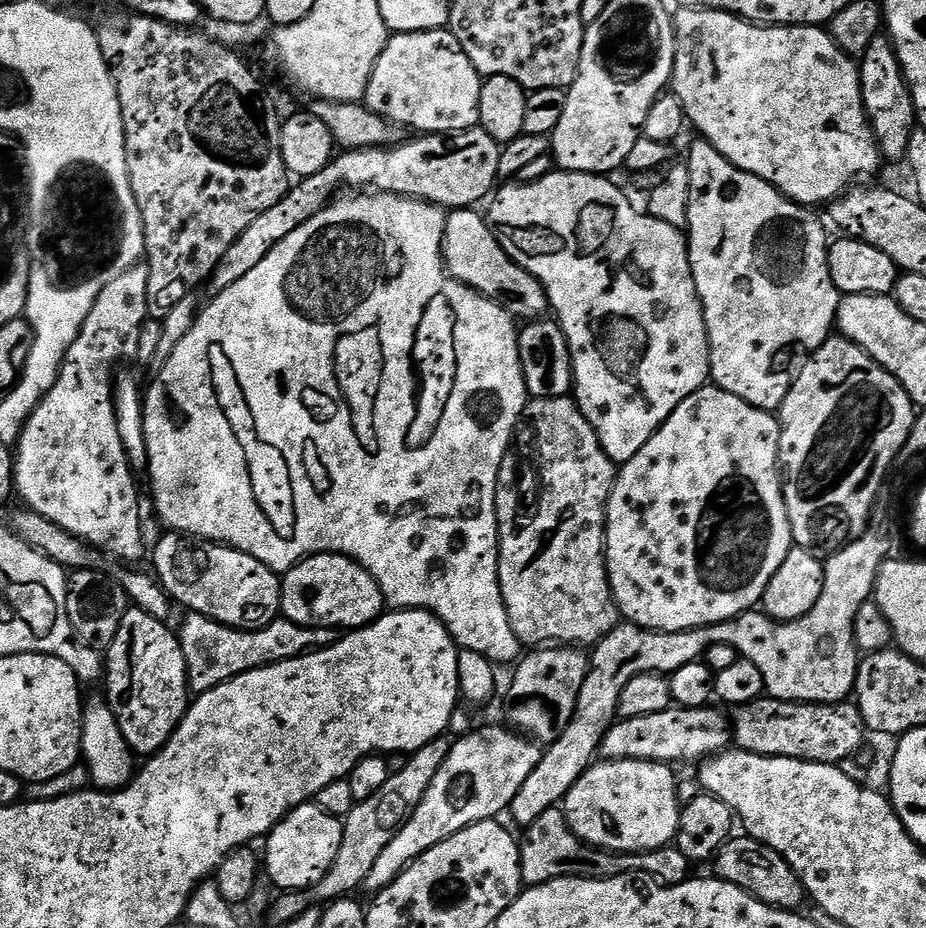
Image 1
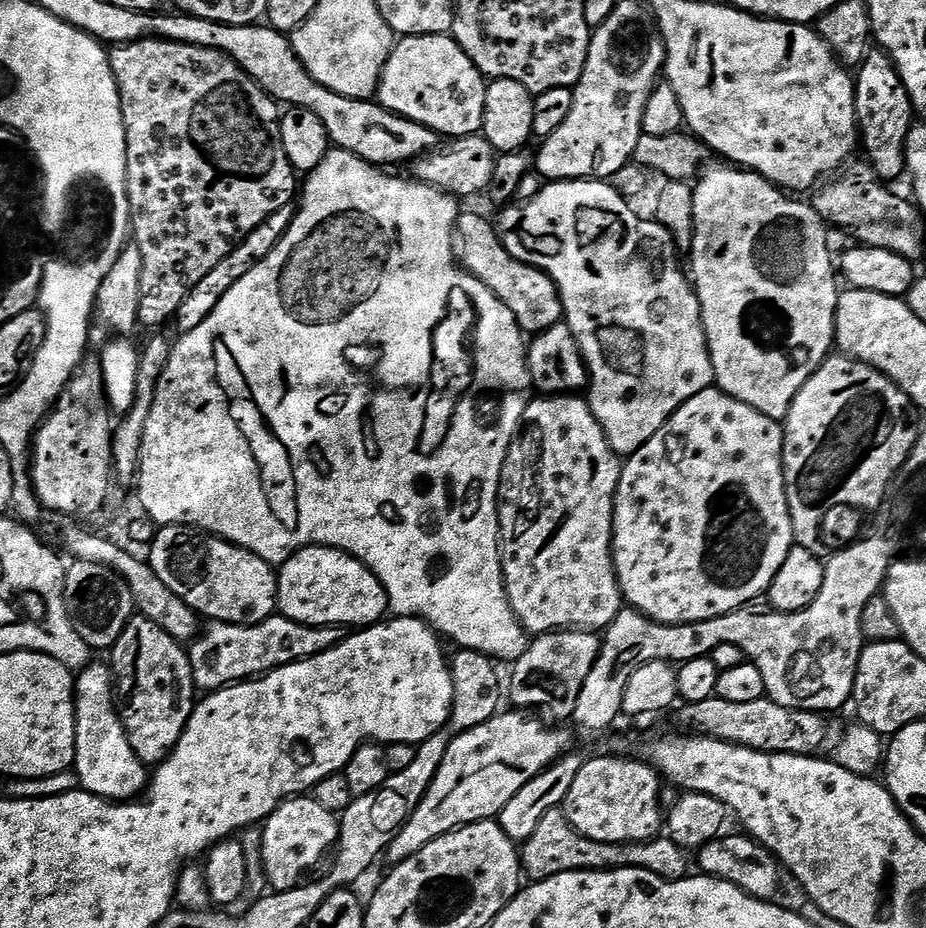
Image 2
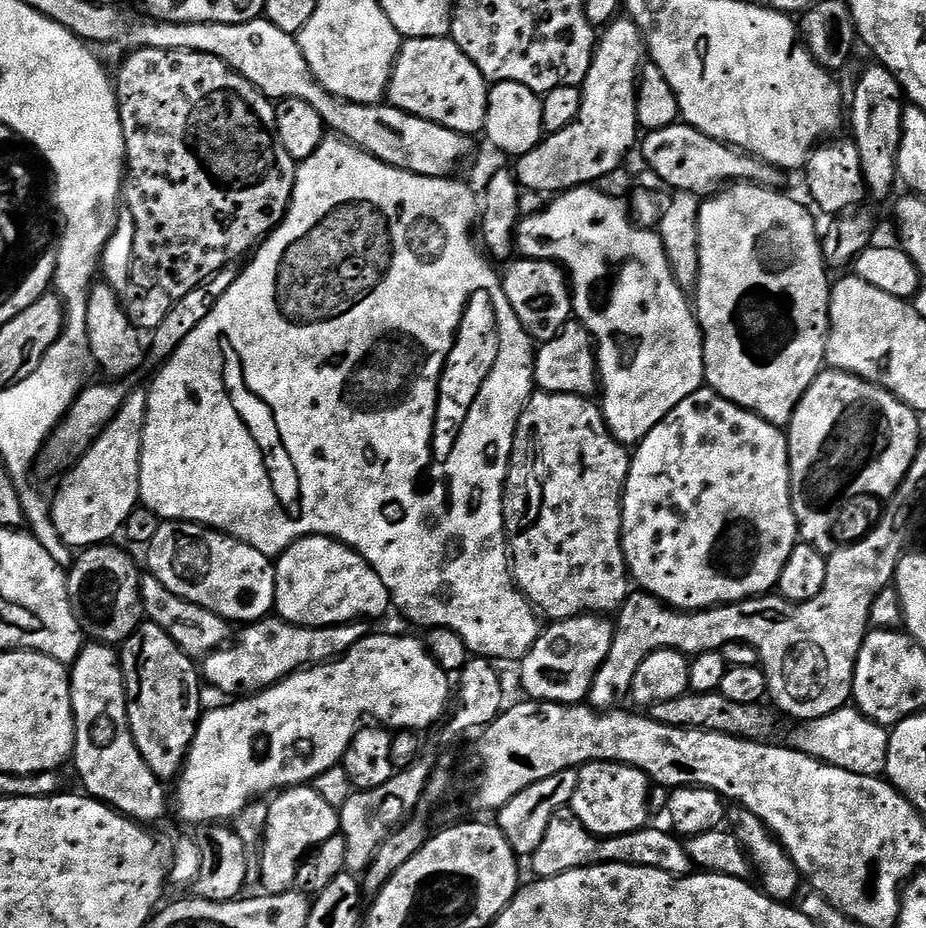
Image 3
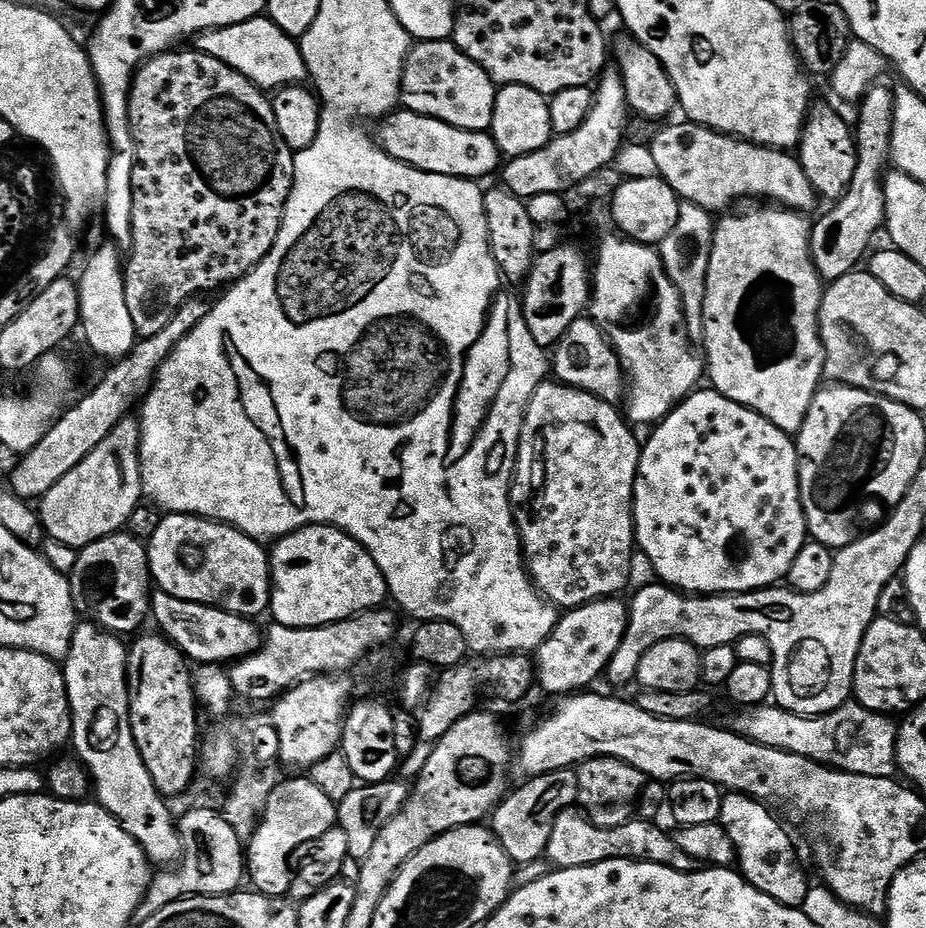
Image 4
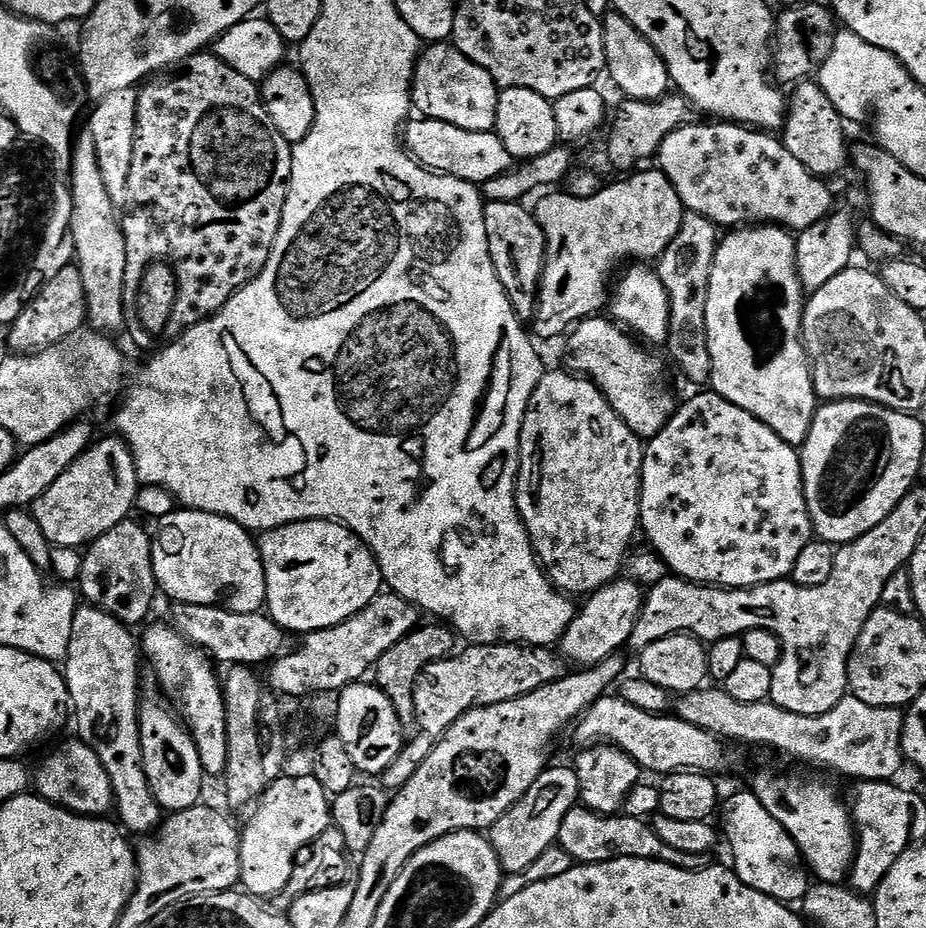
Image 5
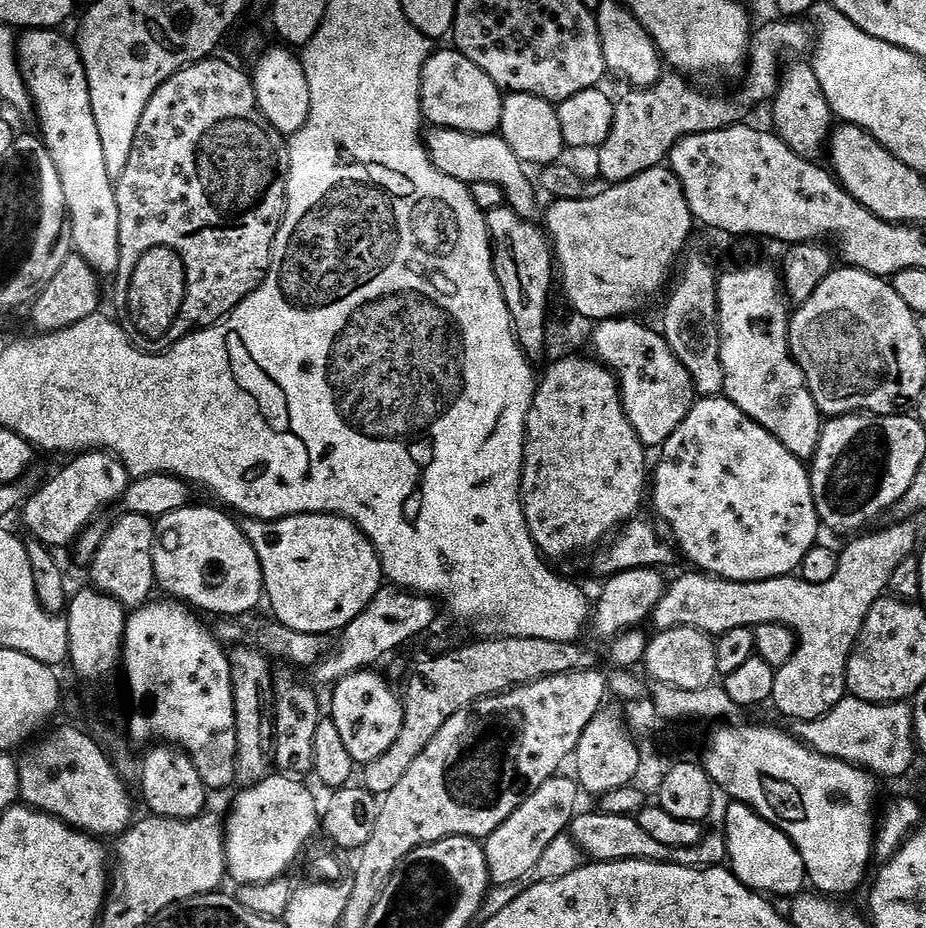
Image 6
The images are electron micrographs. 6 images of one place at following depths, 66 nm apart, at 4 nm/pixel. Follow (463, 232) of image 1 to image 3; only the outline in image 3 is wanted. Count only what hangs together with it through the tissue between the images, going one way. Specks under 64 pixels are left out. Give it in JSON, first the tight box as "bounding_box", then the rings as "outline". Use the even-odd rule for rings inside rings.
{"bounding_box":[502,258,574,342],"outline":[[[516,258],[508,266],[509,268],[503,269],[502,272],[504,293],[514,314],[518,314],[518,322],[522,322],[526,334],[536,342],[543,342],[557,336],[562,326],[569,323],[574,316],[568,273],[552,260]]]}

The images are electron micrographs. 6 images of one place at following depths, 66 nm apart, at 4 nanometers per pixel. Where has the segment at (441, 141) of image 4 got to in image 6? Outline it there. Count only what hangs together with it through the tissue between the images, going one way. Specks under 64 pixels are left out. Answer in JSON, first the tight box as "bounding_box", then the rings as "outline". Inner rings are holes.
{"bounding_box":[425,127,536,217],"outline":[[[433,127],[425,135],[425,148],[432,164],[448,177],[471,186],[478,182],[489,182],[504,192],[507,207],[513,208],[519,216],[535,217],[536,194],[533,179],[525,171],[523,161],[512,150],[504,138],[498,134],[474,135],[449,128]]]}

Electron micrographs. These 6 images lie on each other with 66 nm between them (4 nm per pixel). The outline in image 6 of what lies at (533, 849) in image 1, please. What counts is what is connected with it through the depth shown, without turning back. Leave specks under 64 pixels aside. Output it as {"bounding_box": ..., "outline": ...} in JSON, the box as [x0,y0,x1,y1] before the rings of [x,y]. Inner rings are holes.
{"bounding_box":[570,810,722,868],"outline":[[[601,810],[583,812],[573,816],[570,835],[574,843],[582,849],[585,857],[592,862],[609,864],[615,860],[654,860],[687,868],[703,868],[719,861],[716,859],[722,856],[721,845],[711,844],[711,839],[708,838],[701,840],[695,848],[671,848],[662,846],[662,842],[650,838],[650,834],[642,830],[640,821],[635,815],[619,816]]]}

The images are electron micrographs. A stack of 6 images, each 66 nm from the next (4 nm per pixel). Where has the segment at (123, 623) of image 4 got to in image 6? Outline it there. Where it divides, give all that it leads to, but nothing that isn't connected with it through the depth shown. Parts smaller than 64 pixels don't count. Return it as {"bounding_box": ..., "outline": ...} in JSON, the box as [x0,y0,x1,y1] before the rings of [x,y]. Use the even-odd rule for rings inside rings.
{"bounding_box":[90,514,157,610],"outline":[[[120,514],[113,528],[104,533],[104,541],[94,554],[90,571],[92,571],[91,587],[116,599],[123,608],[135,610],[149,603],[152,588],[157,587],[154,570],[154,542],[156,541],[156,525],[153,517],[139,514]]]}

